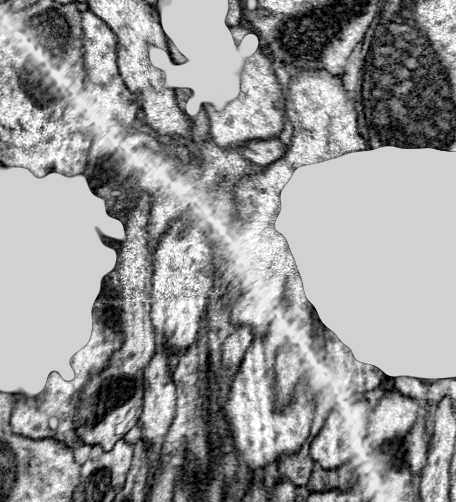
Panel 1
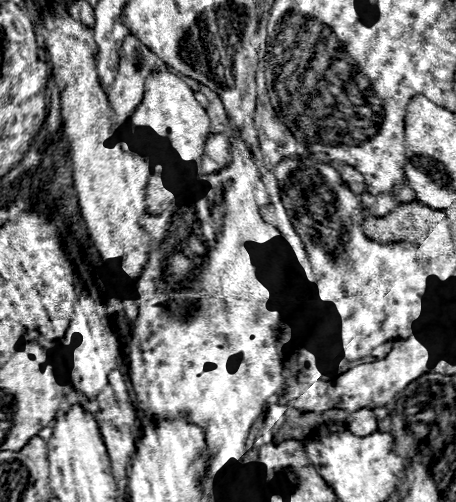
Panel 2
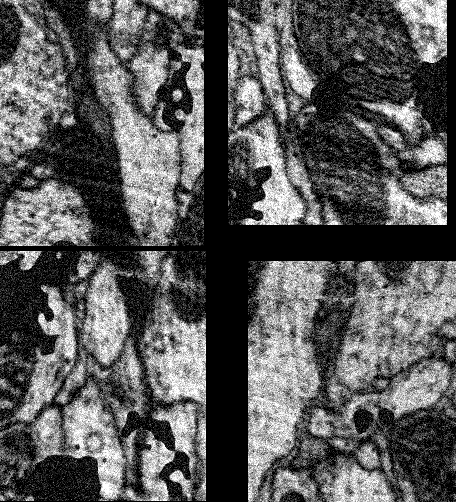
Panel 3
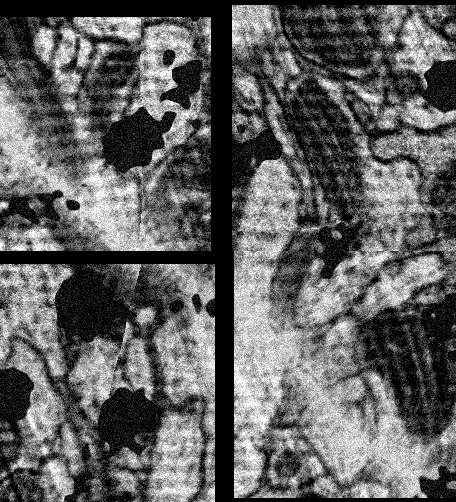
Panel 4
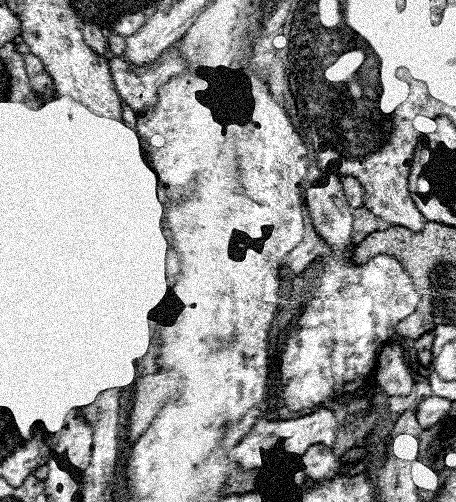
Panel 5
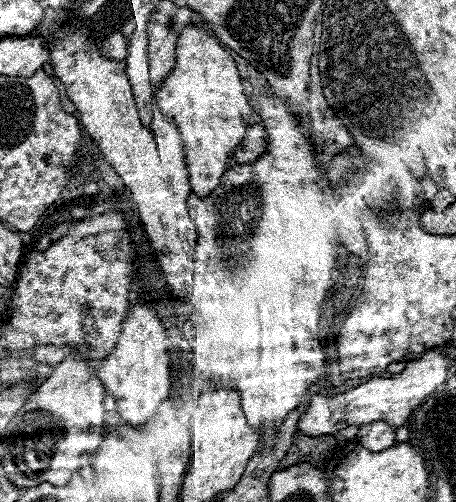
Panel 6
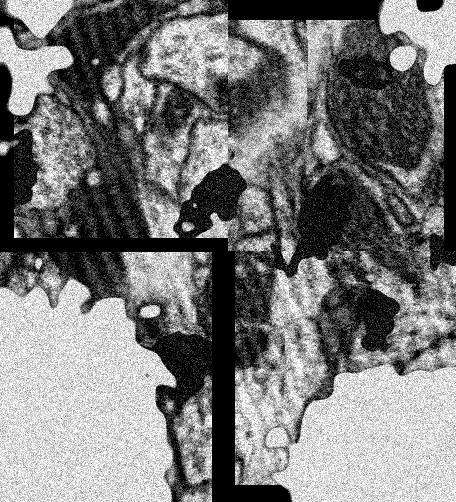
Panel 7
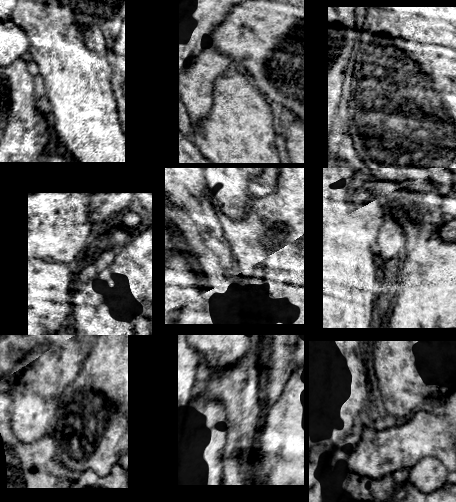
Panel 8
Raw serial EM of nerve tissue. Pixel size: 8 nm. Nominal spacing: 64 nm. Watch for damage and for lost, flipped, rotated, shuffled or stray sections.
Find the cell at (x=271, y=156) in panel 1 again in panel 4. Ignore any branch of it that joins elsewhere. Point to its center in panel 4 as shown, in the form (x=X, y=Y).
(x=245, y=87)

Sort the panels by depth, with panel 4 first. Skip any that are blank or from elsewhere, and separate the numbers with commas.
4, 7, 3, 2, 6, 8, 5, 1

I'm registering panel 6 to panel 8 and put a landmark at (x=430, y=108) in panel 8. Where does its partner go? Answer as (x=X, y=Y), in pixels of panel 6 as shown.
(x=394, y=52)

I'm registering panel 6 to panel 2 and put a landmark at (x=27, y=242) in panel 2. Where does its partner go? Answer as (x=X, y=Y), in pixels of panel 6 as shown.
(x=83, y=253)

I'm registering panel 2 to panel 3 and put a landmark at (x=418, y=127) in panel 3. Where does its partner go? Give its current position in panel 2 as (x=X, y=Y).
(x=381, y=166)

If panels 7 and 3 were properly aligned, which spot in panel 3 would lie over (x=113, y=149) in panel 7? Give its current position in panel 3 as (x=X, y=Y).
(x=93, y=81)

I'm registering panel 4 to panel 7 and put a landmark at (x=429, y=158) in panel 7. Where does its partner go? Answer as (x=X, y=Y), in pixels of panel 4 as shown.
(x=382, y=61)

